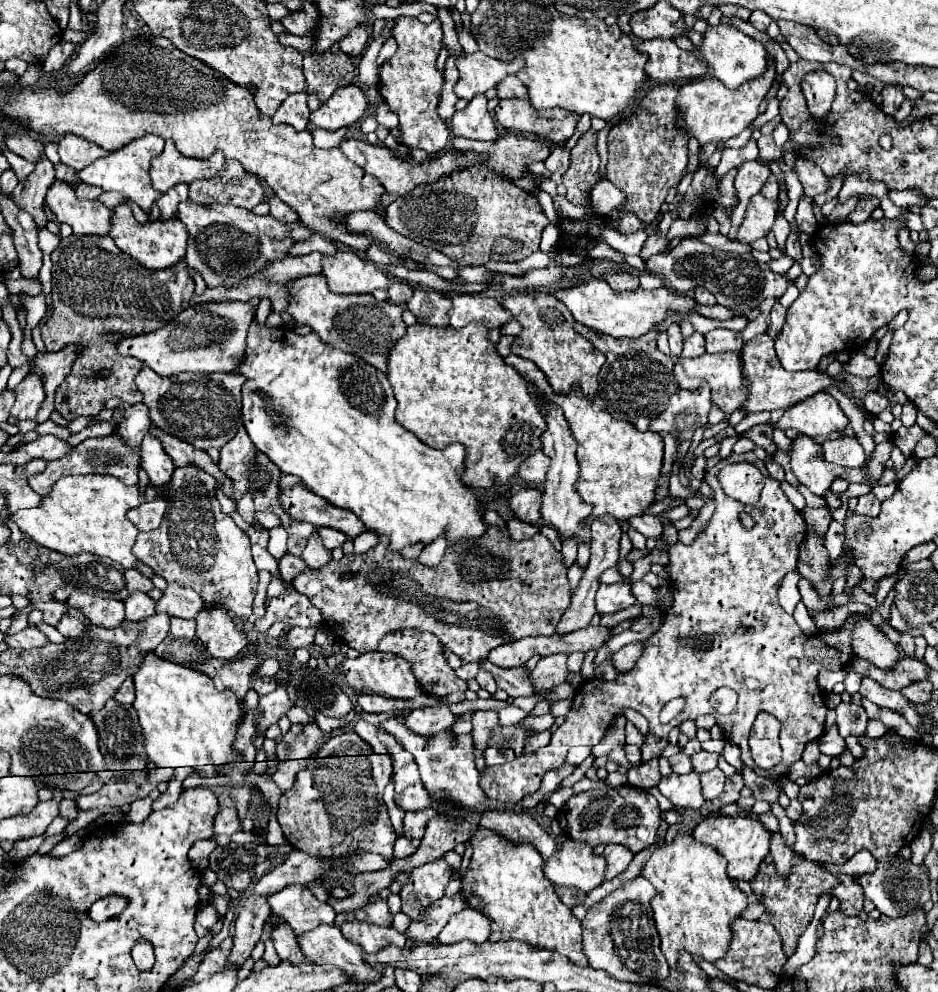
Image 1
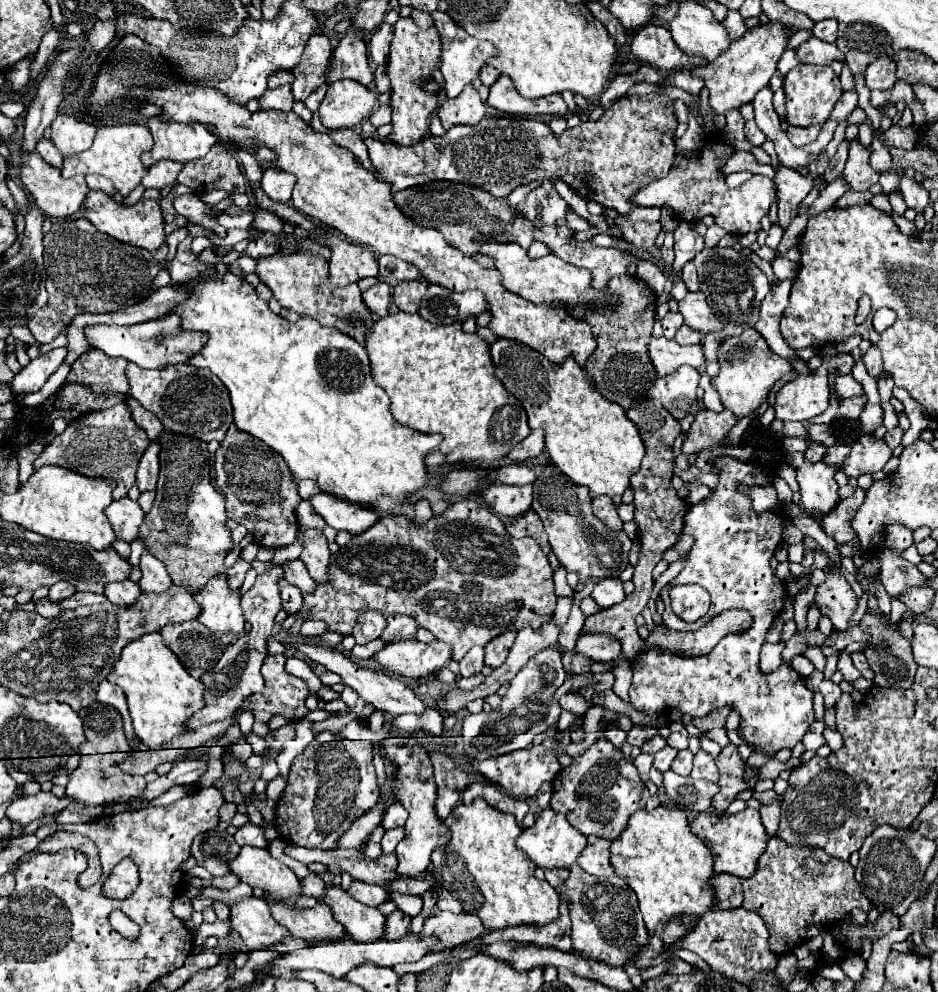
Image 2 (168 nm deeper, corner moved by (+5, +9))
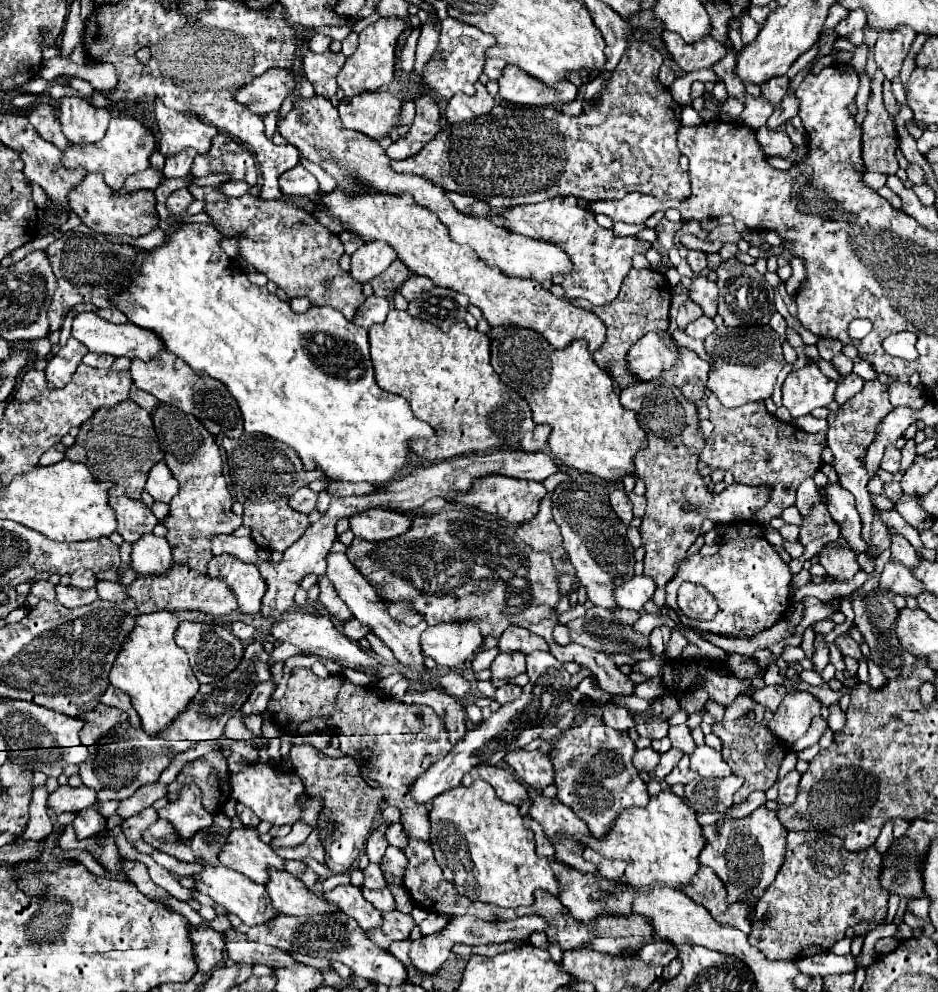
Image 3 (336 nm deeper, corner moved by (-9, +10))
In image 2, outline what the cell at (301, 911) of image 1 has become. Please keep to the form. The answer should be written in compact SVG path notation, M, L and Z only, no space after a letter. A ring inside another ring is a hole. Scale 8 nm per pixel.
M242 847L236 859L228 861L230 871L244 883L248 883L254 893L268 891L274 901L288 901L290 897L300 897L300 881L290 867L276 861L268 849Z

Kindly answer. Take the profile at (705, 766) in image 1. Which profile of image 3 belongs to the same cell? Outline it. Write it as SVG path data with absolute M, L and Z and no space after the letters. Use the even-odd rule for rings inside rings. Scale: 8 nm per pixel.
M684 756L680 762L678 762L678 766L664 778L666 780L666 784L670 784L670 786L674 786L674 784L688 784L690 780L694 780L694 778L698 778L698 774L694 774L692 770L690 770L690 764L688 764L688 756Z

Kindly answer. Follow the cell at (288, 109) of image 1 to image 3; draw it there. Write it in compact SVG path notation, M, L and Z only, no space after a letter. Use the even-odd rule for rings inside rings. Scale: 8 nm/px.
M268 70L260 78L254 78L250 86L238 90L236 100L246 104L254 114L266 114L278 110L282 102L296 96L298 82L290 70Z

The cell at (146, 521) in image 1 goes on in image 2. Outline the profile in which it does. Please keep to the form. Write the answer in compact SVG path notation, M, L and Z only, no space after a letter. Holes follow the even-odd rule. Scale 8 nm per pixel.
M128 497L120 499L120 501L112 501L106 509L104 509L108 521L112 523L116 537L122 541L134 541L138 537L138 529L140 523L144 519L144 511L140 509L140 505Z

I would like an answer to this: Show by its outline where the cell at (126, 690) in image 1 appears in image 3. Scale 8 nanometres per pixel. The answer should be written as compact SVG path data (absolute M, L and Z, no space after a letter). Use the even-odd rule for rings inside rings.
M108 686L108 690L102 694L100 698L102 704L106 706L114 706L114 708L120 708L124 712L132 710L132 702L130 702L130 696L126 696L122 690L118 690L116 686Z

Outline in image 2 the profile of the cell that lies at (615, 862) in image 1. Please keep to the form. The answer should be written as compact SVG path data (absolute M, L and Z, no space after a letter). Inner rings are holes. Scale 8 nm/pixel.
M590 837L586 849L582 851L578 865L596 877L610 877L614 873L610 865L610 841L600 837Z

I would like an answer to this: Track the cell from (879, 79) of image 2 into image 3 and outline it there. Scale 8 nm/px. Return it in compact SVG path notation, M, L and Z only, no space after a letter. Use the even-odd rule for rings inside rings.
M902 26L892 34L880 34L878 42L876 42L876 64L878 68L884 72L886 80L894 80L900 74L902 62L906 60L912 42L914 42L916 34L914 30Z

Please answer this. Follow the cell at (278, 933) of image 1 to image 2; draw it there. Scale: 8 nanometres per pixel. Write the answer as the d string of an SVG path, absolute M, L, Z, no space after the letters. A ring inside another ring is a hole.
M256 895L242 897L230 905L230 923L250 951L268 949L280 943L288 933L272 919L266 899Z

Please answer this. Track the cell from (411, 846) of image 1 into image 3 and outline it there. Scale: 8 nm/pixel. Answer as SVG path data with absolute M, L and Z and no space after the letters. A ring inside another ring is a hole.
M390 824L388 826L388 832L386 832L386 840L390 842L390 846L396 846L396 848L404 850L406 844L408 844L408 838L404 834L402 824Z

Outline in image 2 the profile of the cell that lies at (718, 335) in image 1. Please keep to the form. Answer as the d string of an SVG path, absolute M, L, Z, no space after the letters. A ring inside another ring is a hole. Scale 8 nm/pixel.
M690 291L680 301L680 313L684 315L684 323L690 325L692 329L700 331L702 335L708 335L712 331L722 329L722 323L716 319L712 309L708 307L702 291L696 291L696 293Z

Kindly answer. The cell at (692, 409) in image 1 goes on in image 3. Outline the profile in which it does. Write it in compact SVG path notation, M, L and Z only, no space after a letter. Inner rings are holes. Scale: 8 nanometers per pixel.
M680 348L680 360L674 370L668 372L670 382L680 388L680 392L692 400L700 402L706 396L706 380L708 380L710 364L700 360L694 352Z

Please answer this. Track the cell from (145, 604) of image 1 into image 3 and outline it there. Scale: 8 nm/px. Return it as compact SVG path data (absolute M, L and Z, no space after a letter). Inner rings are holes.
M98 582L96 590L104 600L110 600L110 602L122 602L128 596L126 586L118 582Z

